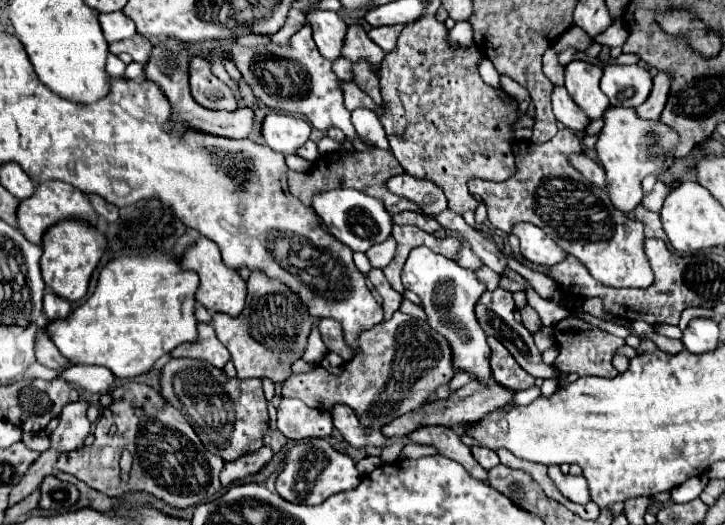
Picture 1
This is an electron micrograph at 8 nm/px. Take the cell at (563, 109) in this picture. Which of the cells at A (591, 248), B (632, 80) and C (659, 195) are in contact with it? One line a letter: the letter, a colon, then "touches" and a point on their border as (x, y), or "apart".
A: touches (573, 130)
B: apart
C: apart

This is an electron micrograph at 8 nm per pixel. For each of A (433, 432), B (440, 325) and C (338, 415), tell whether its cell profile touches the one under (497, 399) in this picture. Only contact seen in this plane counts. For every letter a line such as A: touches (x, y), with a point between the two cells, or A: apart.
A: touches (432, 424)
B: touches (482, 380)
C: touches (384, 434)

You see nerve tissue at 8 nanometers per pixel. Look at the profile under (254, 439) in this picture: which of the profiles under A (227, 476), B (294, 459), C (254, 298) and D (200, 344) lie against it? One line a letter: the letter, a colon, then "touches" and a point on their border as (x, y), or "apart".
A: touches (244, 454)
B: apart
C: touches (248, 377)
D: touches (198, 359)

